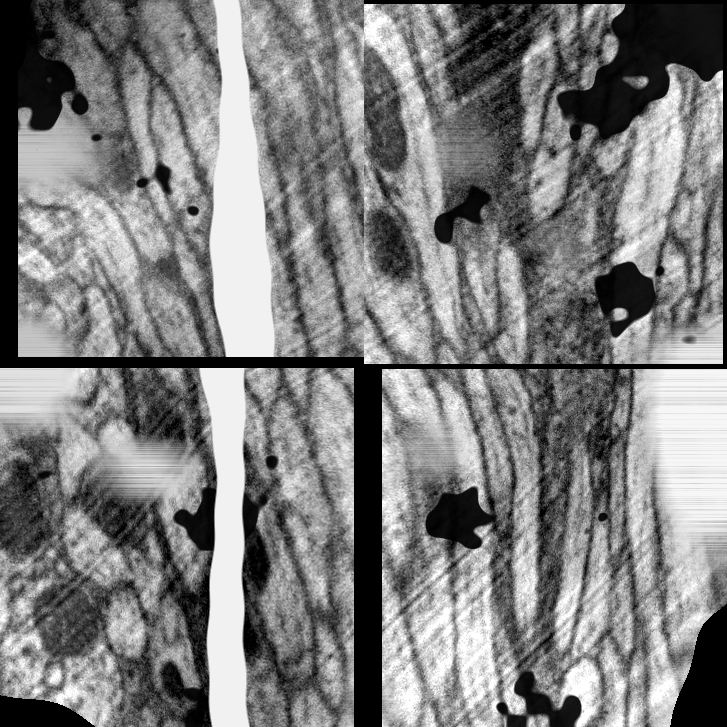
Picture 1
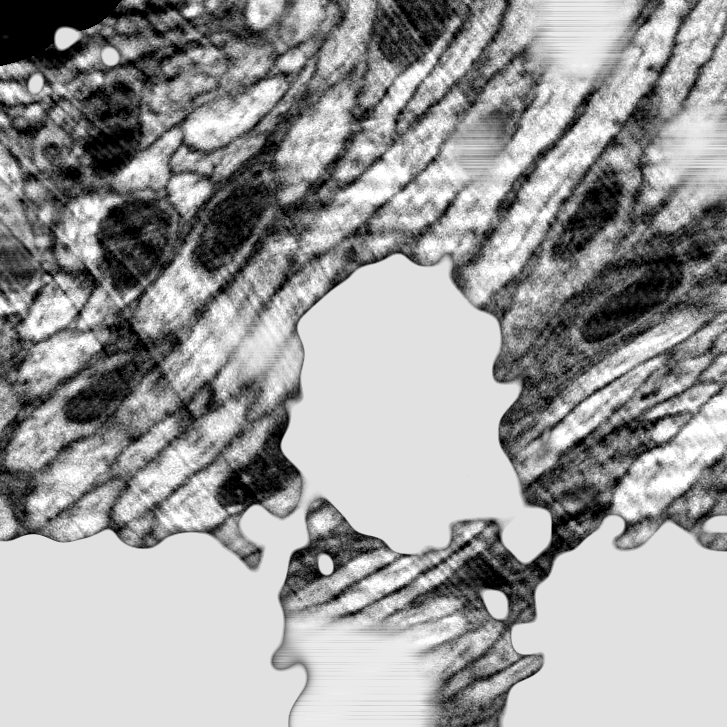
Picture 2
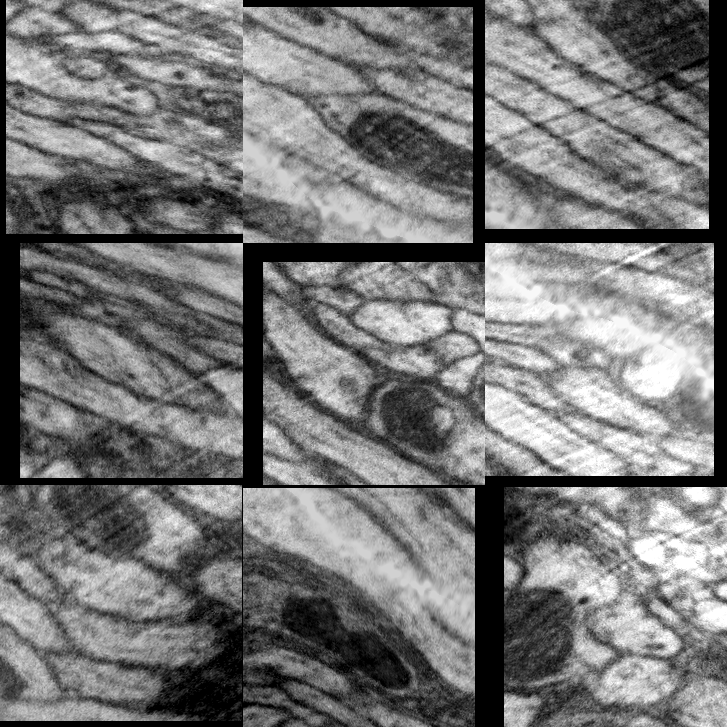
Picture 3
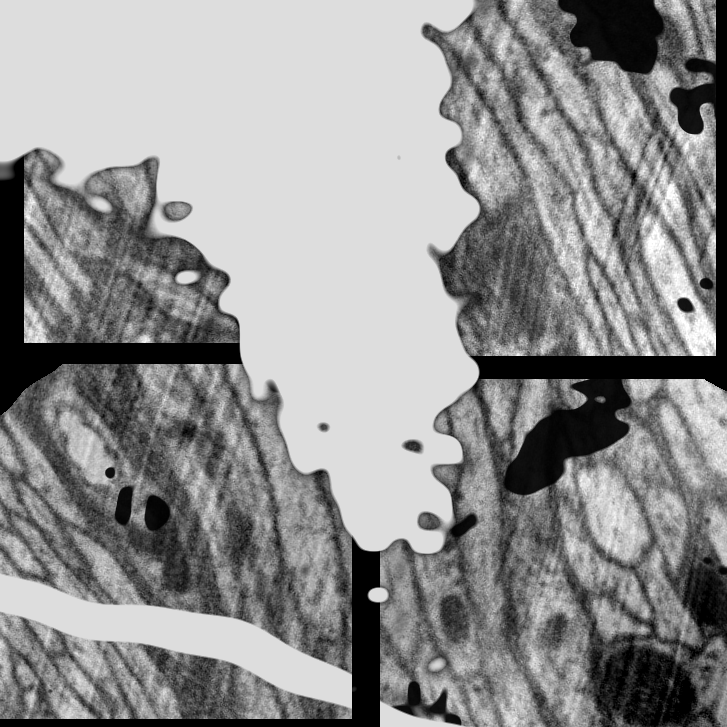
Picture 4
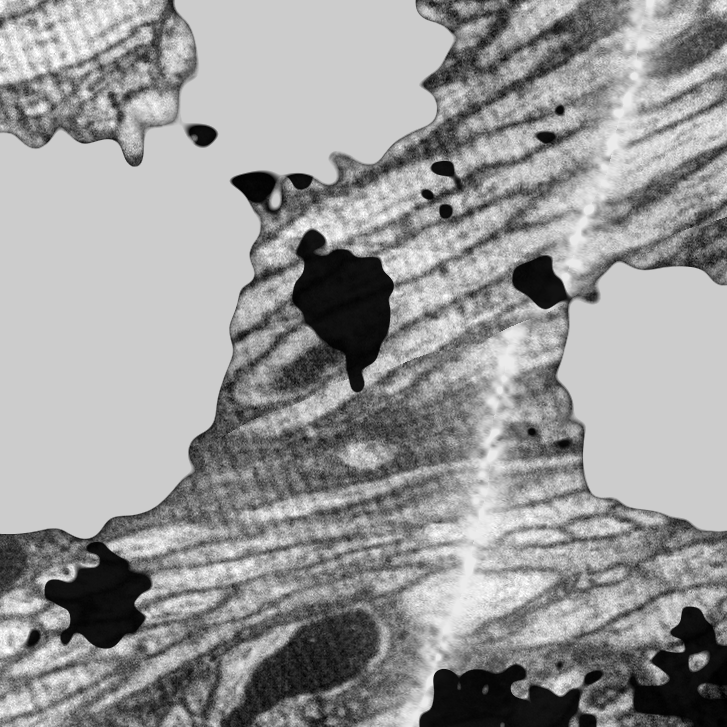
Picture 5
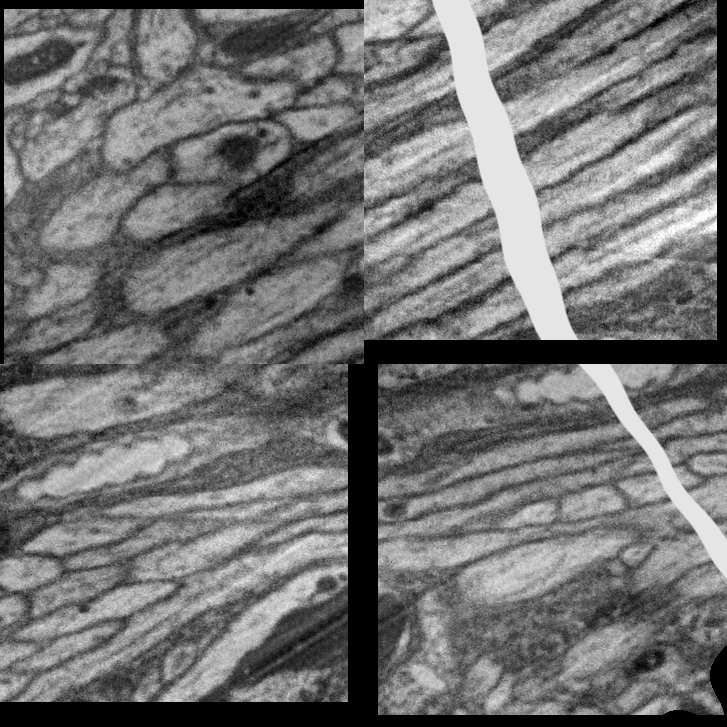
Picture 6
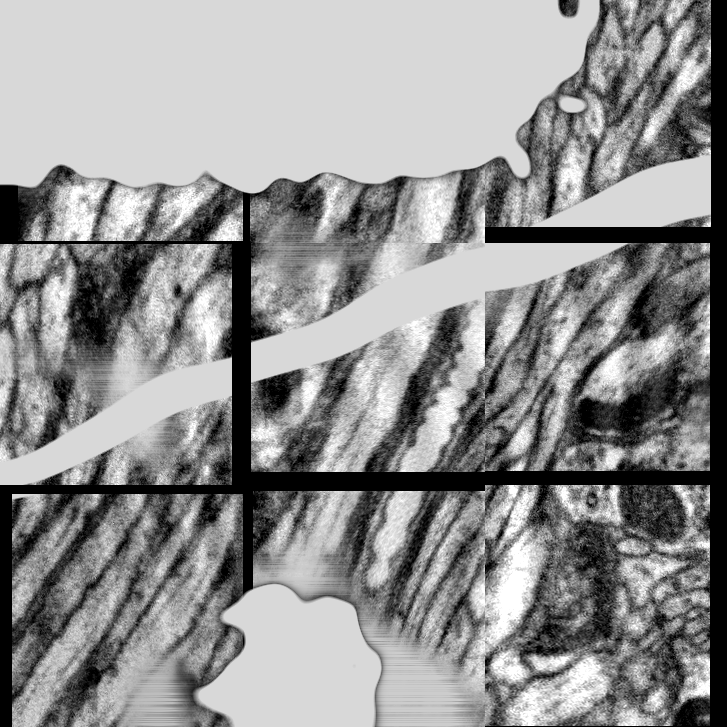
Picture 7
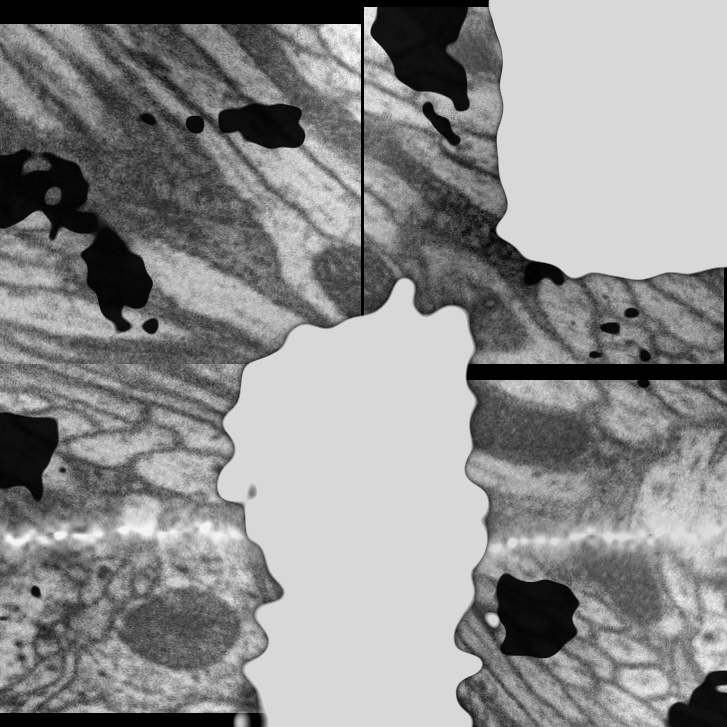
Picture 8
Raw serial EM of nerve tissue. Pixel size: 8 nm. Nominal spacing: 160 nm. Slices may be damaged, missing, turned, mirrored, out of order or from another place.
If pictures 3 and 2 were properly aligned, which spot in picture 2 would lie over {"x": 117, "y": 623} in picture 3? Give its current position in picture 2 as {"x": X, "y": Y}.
{"x": 120, "y": 467}

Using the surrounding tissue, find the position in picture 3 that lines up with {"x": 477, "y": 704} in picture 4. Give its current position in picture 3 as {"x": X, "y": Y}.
{"x": 369, "y": 39}

